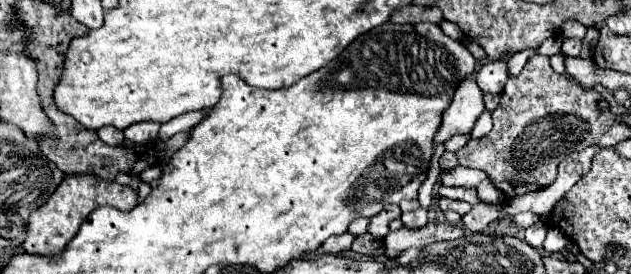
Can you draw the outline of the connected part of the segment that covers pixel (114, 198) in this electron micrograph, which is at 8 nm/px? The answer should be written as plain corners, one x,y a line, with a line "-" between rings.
66,175
64,181
58,185
58,189
50,195
50,199
30,215
28,231
26,231
28,235
22,247
30,255
48,257
62,253
66,245
74,239
86,217
102,205
110,205
120,211
132,211
138,205
138,193
130,187
118,185
116,181
102,181
100,177
90,177
90,175

